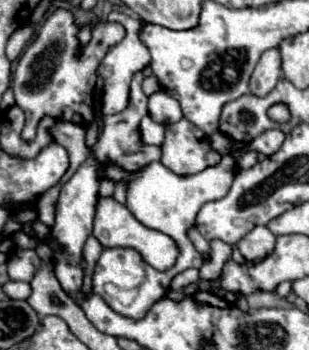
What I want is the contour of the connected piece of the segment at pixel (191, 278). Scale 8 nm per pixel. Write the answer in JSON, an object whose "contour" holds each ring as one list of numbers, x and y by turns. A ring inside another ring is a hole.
{"contour":[[186,269,186,271,178,273,178,275,172,279,172,285,170,285,170,289,174,289,174,291,180,291,180,289,184,289,186,285,190,285,190,283,196,283,196,281,198,281,198,269]]}

